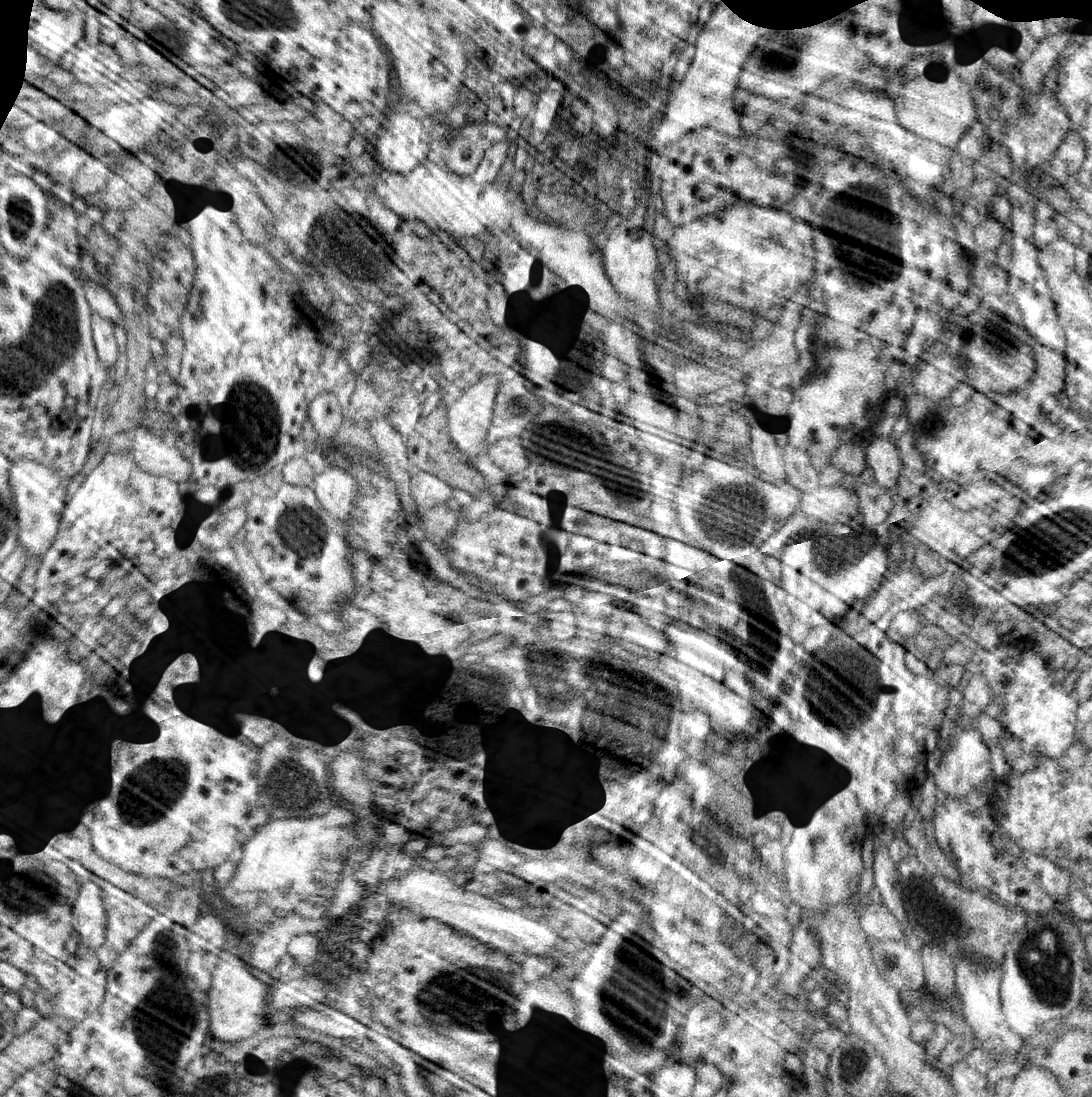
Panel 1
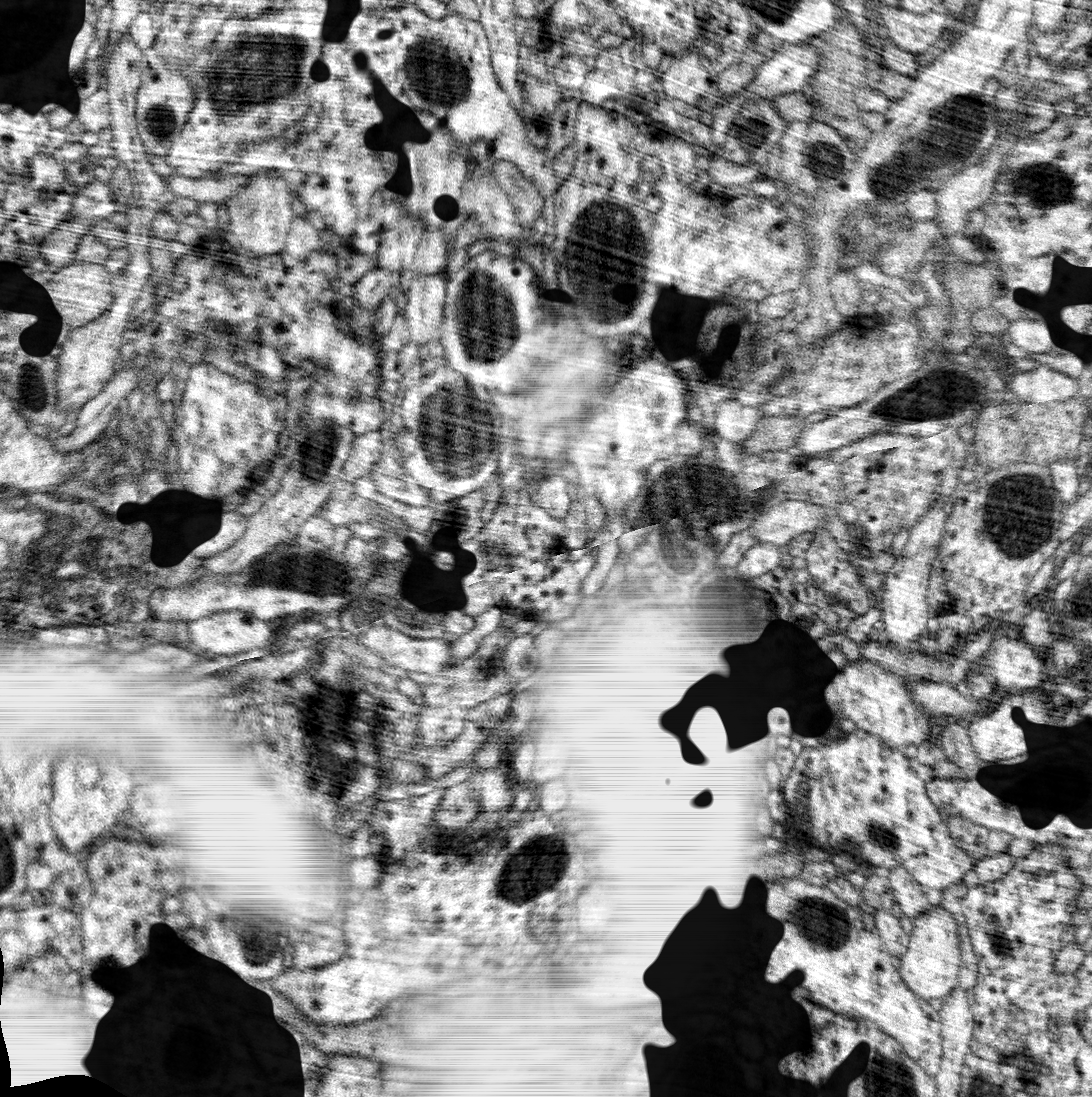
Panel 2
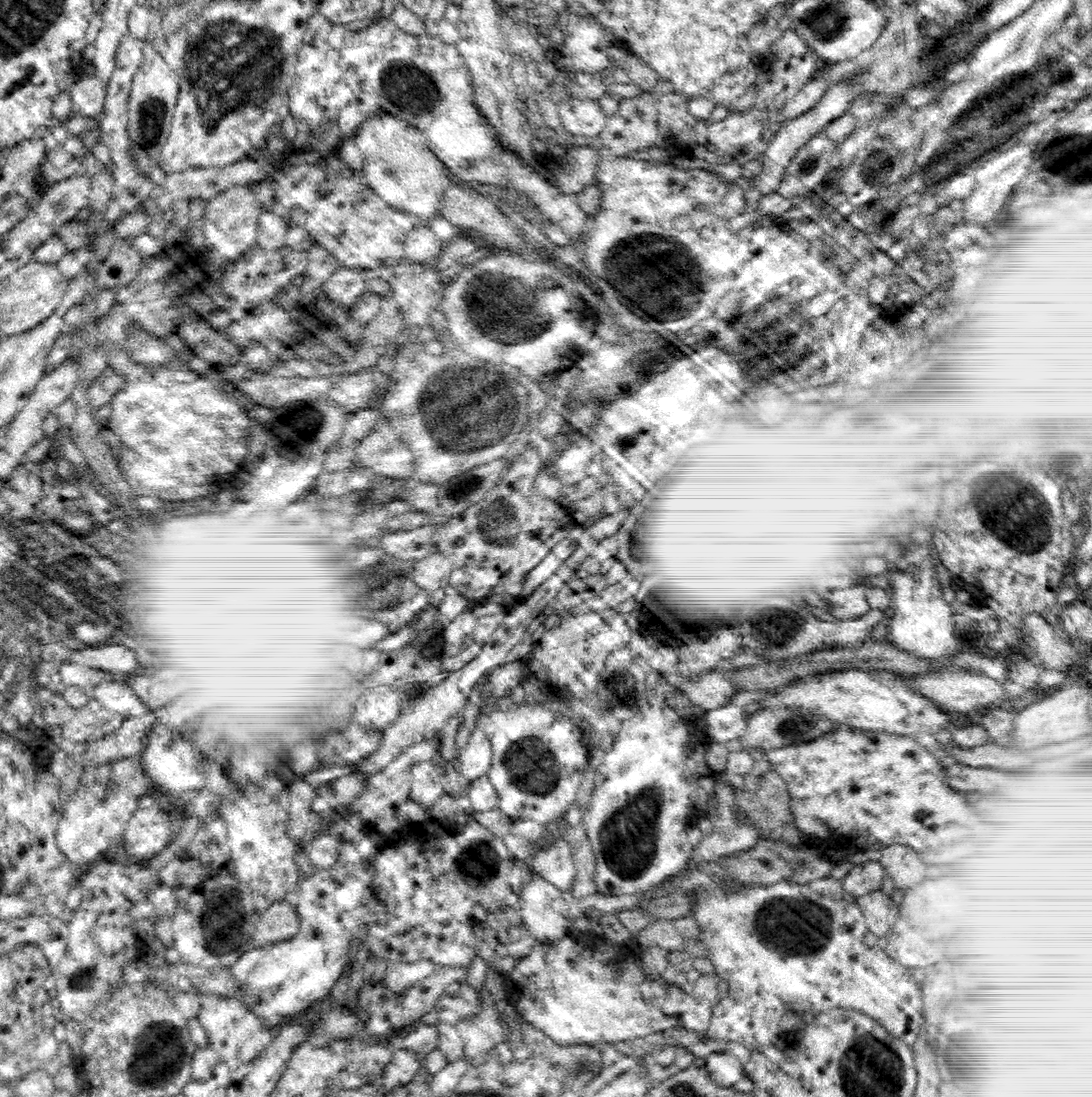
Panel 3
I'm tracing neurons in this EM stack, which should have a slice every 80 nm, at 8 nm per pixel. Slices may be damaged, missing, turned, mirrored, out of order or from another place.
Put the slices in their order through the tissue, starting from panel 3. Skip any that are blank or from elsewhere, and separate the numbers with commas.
3, 2, 1

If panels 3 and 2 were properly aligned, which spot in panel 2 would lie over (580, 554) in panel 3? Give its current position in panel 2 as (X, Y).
(622, 564)

